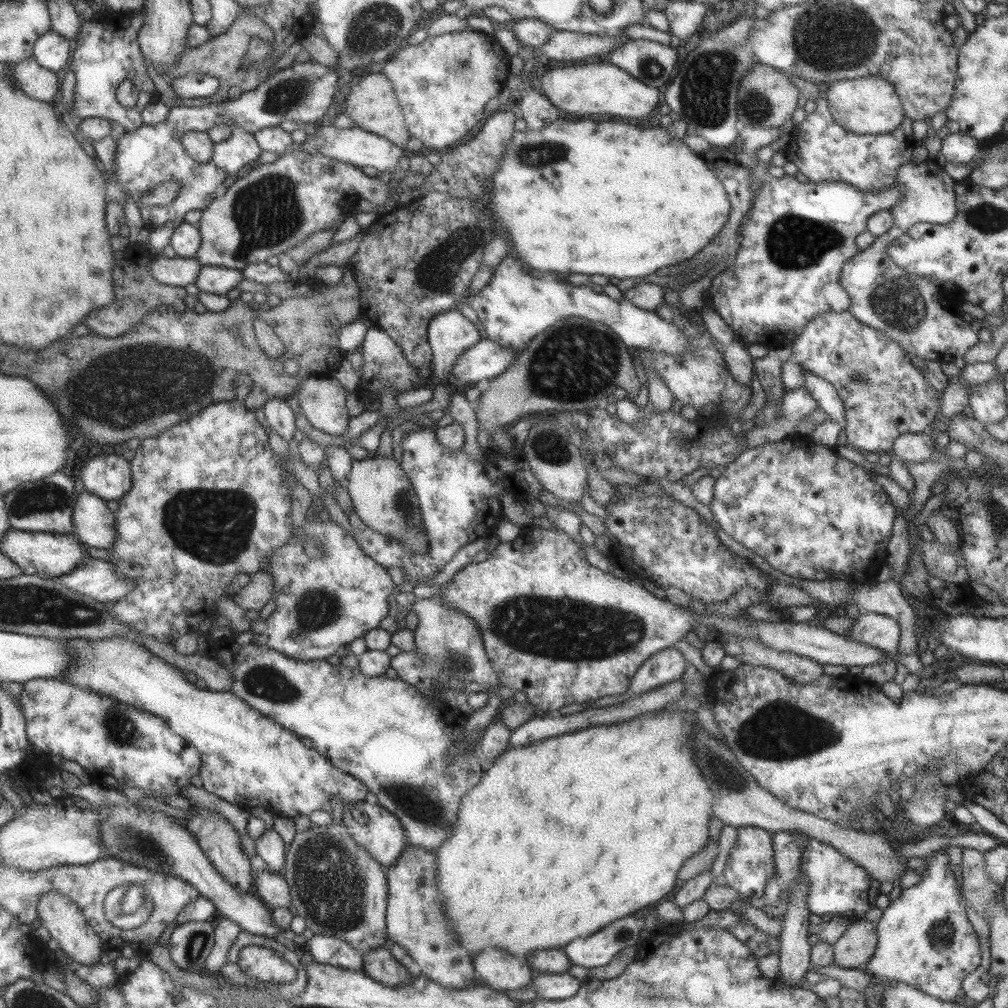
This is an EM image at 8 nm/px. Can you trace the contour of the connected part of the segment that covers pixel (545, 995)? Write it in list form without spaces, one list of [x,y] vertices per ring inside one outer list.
[[[535,973],[530,988],[542,999],[564,1000],[579,990],[583,980],[566,973]]]

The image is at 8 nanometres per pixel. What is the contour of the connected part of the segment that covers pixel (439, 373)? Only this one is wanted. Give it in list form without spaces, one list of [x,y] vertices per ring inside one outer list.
[[[457,308],[430,319],[427,339],[433,354],[431,380],[444,383],[461,355],[480,340],[480,332]]]

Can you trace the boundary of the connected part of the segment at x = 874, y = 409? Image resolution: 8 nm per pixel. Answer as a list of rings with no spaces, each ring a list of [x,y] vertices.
[[[849,311],[817,314],[793,343],[794,360],[812,374],[828,380],[844,401],[845,426],[849,446],[868,452],[888,453],[894,441],[906,433],[927,432],[938,414],[940,392],[924,378],[909,355],[889,334],[860,322]]]

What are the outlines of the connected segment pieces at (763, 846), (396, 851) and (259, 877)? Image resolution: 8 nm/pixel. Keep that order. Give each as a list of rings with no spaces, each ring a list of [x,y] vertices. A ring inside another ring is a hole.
[[[757,826],[738,827],[738,840],[730,850],[730,856],[725,863],[723,875],[727,885],[735,889],[742,898],[752,899],[764,894],[766,881],[776,875],[772,832]]]
[[[366,800],[350,803],[345,810],[344,820],[350,826],[349,833],[351,837],[354,837],[354,842],[358,842],[382,866],[393,865],[408,844],[400,819],[382,805],[370,804]]]
[[[258,870],[256,873],[257,896],[271,908],[289,908],[293,904],[290,885],[282,873]]]

